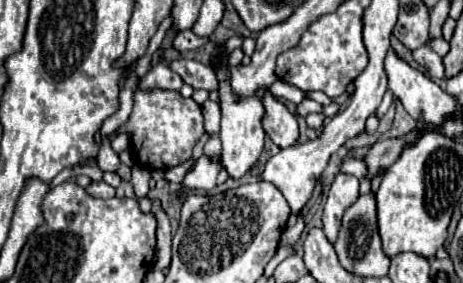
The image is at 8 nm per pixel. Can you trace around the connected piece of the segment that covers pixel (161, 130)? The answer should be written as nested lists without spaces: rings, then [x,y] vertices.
[[[139,85],[133,91],[133,111],[129,119],[109,137],[113,139],[119,133],[129,135],[129,151],[137,165],[155,171],[155,169],[171,169],[191,157],[191,151],[199,137],[205,133],[201,105],[193,99],[181,97],[179,91],[153,89],[143,91]]]

